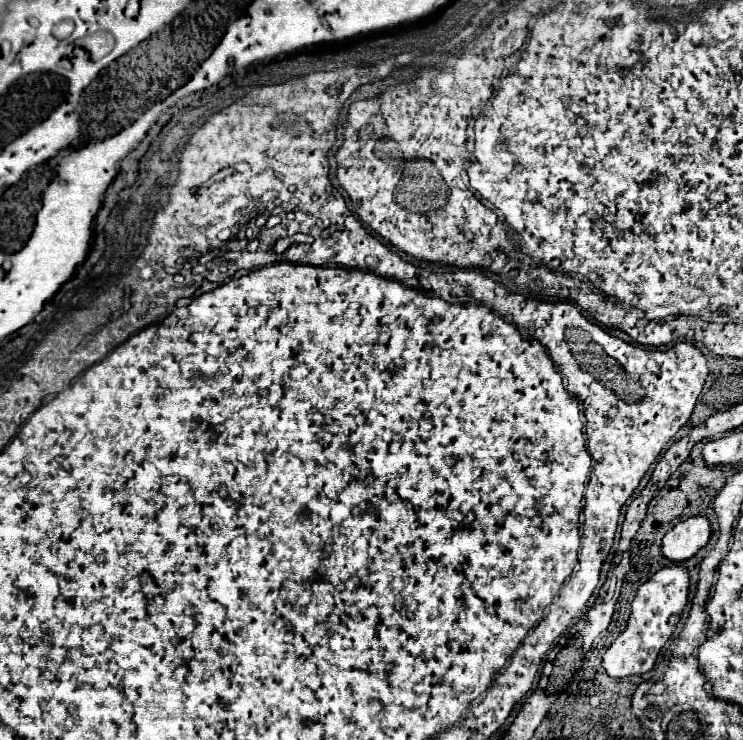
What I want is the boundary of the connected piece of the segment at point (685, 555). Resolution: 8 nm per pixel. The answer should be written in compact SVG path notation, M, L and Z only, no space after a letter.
M702 516L688 518L686 522L676 524L662 538L662 554L670 562L686 562L700 548L706 546L710 538L710 524Z

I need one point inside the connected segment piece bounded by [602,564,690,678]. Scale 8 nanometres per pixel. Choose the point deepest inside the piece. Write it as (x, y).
(633, 653)

